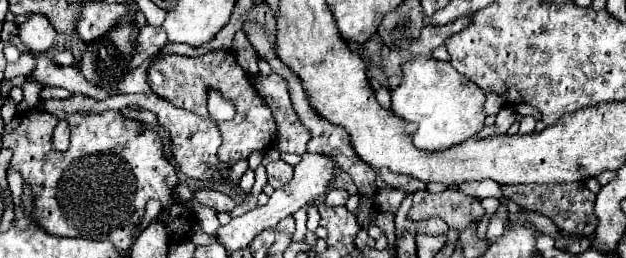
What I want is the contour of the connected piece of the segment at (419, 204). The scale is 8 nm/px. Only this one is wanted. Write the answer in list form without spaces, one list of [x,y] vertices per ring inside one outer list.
[[[422,190],[422,192],[416,192],[412,200],[414,204],[408,212],[410,220],[424,220],[424,218],[440,216],[442,220],[448,222],[450,228],[456,228],[460,232],[466,226],[470,226],[474,220],[486,214],[484,208],[480,206],[480,200],[470,198],[462,192],[454,192],[454,190],[446,190],[442,194],[430,194]]]

